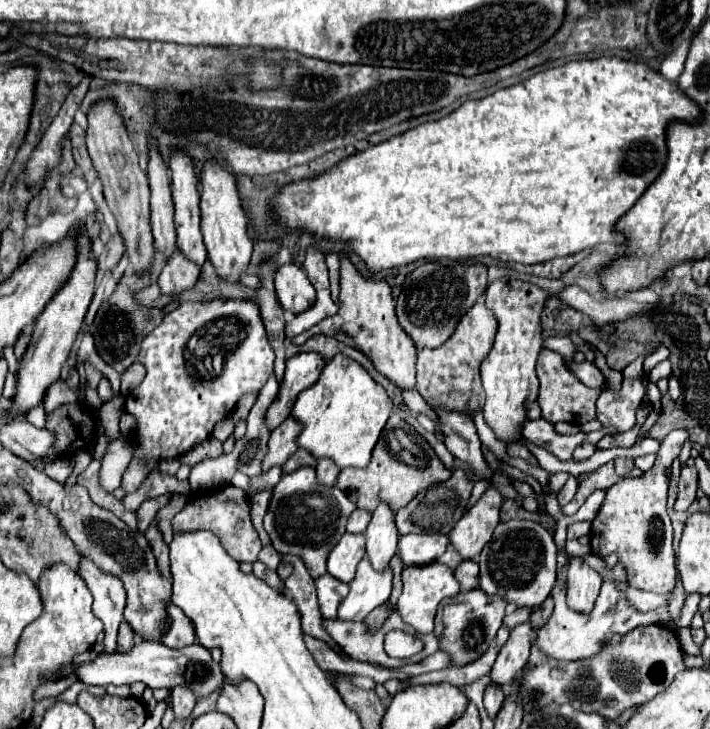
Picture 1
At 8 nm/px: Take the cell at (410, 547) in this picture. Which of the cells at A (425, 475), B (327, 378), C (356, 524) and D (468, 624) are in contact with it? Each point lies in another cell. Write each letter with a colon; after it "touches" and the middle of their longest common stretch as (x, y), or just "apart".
A: apart
B: apart
C: apart
D: apart

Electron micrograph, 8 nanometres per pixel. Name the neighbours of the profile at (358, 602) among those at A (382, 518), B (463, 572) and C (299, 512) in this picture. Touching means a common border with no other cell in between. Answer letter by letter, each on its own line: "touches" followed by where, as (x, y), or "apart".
A: touches (373, 567)
B: apart
C: apart

